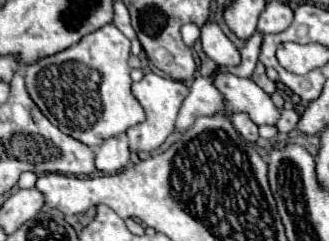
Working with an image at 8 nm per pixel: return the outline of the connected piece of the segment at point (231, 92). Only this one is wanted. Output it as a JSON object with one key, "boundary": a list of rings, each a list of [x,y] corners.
{"boundary":[[[229,73],[215,75],[215,85],[227,97],[233,113],[245,113],[255,125],[275,125],[279,111],[271,97],[263,93],[251,79],[241,79]]]}

